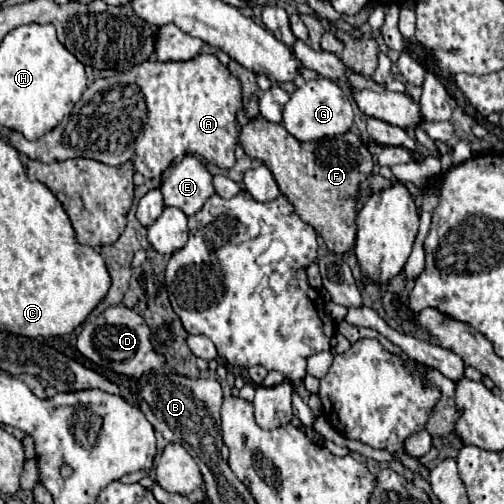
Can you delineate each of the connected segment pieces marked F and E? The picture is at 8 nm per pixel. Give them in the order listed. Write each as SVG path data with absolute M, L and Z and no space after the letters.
M259 116L241 126L239 144L249 158L263 160L263 164L273 172L279 190L295 206L301 220L311 224L323 240L331 240L335 254L349 254L353 250L357 234L357 194L361 180L367 180L373 170L371 154L357 134L345 132L335 136L331 154L331 138L301 144L283 124L271 124Z
M187 154L181 162L169 168L161 192L165 206L175 206L187 216L193 216L213 194L213 176L197 156Z

